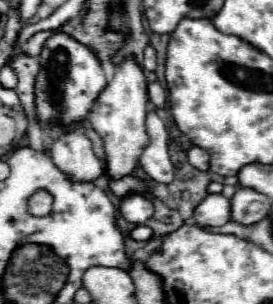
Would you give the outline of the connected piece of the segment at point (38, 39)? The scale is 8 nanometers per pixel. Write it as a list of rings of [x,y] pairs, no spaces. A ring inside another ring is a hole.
[[[38,32],[38,34],[34,34],[34,36],[28,40],[24,52],[28,52],[30,56],[38,56],[38,54],[40,54],[40,48],[44,46],[44,42],[46,42],[52,34],[56,34],[56,32]]]

